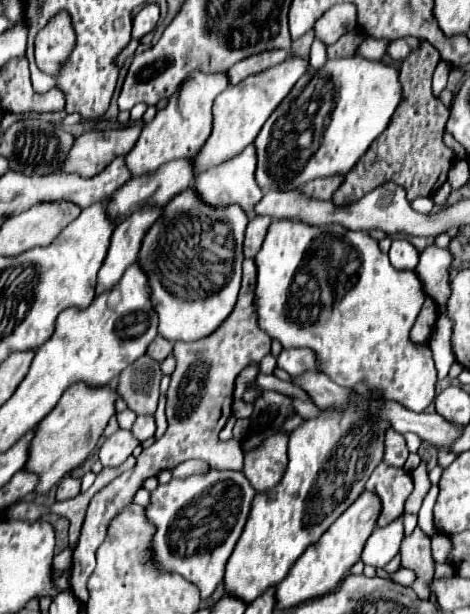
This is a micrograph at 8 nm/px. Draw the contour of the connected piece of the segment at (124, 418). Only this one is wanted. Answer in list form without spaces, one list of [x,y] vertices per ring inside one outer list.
[[[125,409],[125,411],[117,413],[116,417],[121,429],[130,430],[137,415],[131,409]]]

